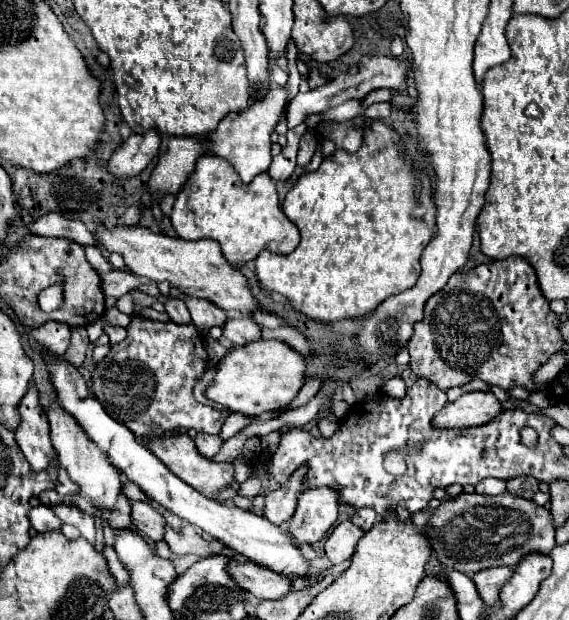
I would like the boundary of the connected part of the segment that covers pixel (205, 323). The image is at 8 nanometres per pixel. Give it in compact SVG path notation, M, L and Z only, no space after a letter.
M178 292L178 298L186 302L190 314L192 314L192 322L200 334L208 334L208 330L212 326L222 326L228 320L228 314L222 308L218 308L216 304L212 304L210 300L184 296L182 292Z

